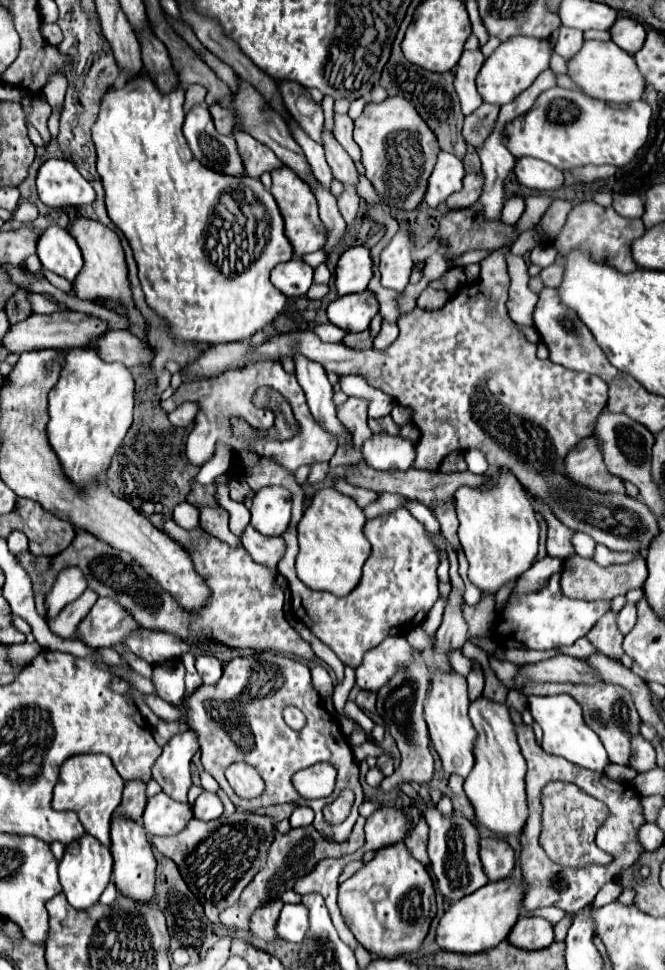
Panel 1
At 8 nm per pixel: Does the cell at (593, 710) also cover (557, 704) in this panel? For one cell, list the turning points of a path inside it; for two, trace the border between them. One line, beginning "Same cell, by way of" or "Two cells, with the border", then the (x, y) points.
Two cells, with the border (527, 696), (571, 695), (582, 708), (586, 725), (602, 740), (609, 762)

